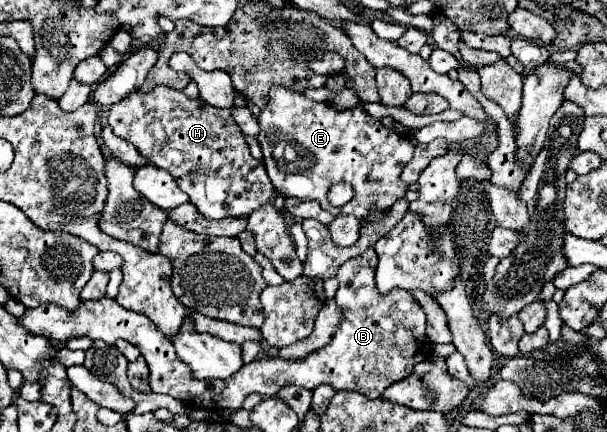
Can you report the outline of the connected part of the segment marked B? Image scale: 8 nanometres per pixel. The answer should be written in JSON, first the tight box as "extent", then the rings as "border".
{"extent":[16,251,432,411],"border":[[[366,251],[364,255],[344,263],[344,267],[340,267],[340,271],[336,273],[340,287],[334,299],[344,311],[344,319],[326,347],[300,361],[286,361],[276,357],[252,361],[228,381],[200,383],[198,379],[192,379],[192,375],[188,375],[188,367],[184,367],[184,363],[180,363],[180,359],[176,357],[170,339],[164,339],[164,335],[160,335],[160,329],[146,315],[136,315],[108,297],[96,301],[80,301],[78,309],[74,311],[66,311],[56,303],[44,303],[36,309],[26,309],[22,317],[16,317],[16,321],[32,335],[42,335],[50,341],[60,343],[66,343],[68,339],[80,335],[86,335],[90,339],[102,339],[108,343],[124,339],[136,345],[142,357],[146,359],[150,367],[152,391],[180,399],[188,407],[202,407],[210,411],[218,407],[234,411],[242,407],[246,395],[256,391],[260,395],[272,397],[280,387],[290,383],[306,389],[316,389],[318,385],[328,383],[336,391],[348,389],[376,399],[388,385],[406,379],[416,363],[432,357],[432,343],[426,335],[426,317],[422,307],[404,289],[392,291],[386,297],[380,295],[374,285],[376,263],[376,253]]]}

